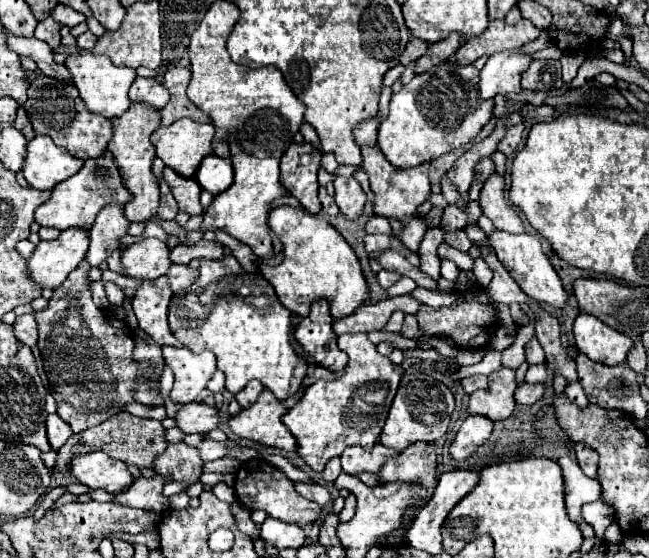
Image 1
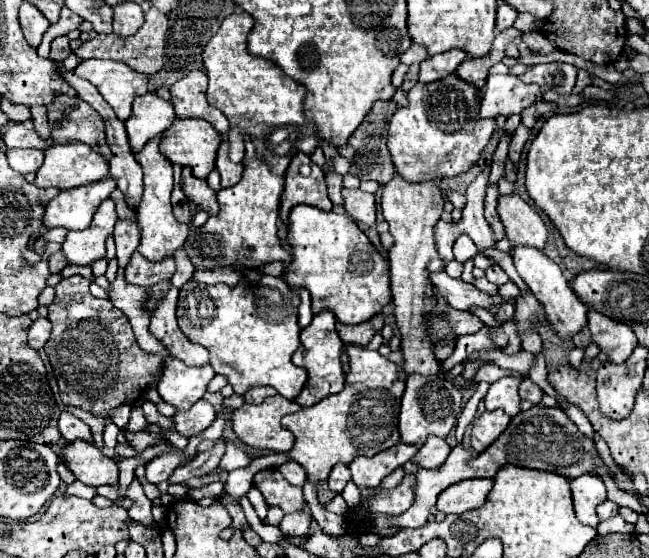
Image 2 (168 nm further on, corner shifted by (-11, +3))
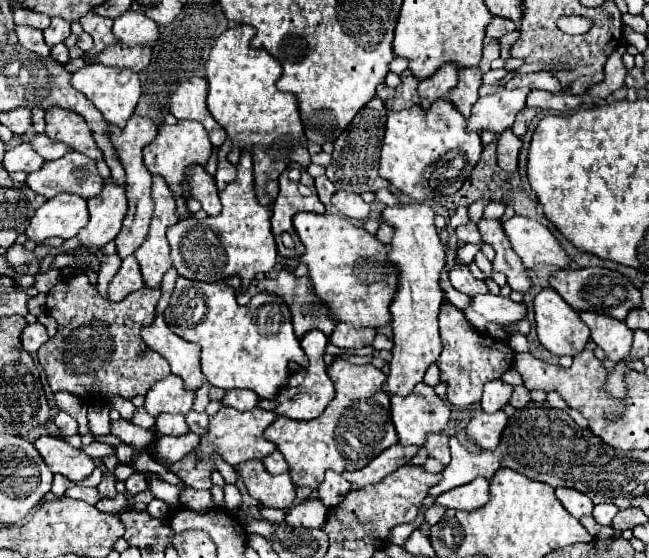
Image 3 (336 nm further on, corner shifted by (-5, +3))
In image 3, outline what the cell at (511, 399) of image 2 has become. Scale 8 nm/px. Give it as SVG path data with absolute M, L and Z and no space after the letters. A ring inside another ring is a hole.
M492 380L484 386L484 394L482 394L482 410L486 414L494 414L498 410L502 410L508 402L510 402L510 396L512 396L512 386L502 382L502 380Z

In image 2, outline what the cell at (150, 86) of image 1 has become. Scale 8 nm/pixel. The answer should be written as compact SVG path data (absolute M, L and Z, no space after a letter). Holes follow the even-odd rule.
M144 94L136 98L132 110L132 116L126 120L132 152L140 152L152 138L168 130L176 120L172 104L162 100L158 94Z

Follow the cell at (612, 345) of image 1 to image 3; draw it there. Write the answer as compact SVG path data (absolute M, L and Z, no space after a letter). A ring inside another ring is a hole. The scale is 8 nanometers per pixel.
M580 312L580 318L590 328L592 340L606 352L610 360L618 362L630 354L632 330L624 322L596 312Z

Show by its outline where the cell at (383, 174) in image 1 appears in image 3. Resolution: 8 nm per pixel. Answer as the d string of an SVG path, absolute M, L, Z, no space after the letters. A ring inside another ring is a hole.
M424 202L386 206L382 210L382 220L394 228L388 260L398 270L398 286L394 300L390 304L394 356L390 360L390 374L388 380L384 382L384 392L406 396L418 382L422 382L424 372L428 370L430 364L436 362L442 350L438 336L438 312L442 302L442 288L438 284L438 278L446 264L444 260L446 254L434 226L432 206Z

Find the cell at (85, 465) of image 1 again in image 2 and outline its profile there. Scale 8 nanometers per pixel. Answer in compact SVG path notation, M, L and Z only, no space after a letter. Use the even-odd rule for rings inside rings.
M76 440L64 446L60 454L62 464L76 476L76 480L86 486L102 486L118 482L118 466L116 460L106 458L100 448L90 442Z

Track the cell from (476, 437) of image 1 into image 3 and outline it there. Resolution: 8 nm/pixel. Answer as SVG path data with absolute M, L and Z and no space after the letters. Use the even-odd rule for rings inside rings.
M498 410L496 414L480 412L468 422L466 436L478 448L494 450L498 446L498 442L500 442L500 434L502 434L506 422L508 422L508 416L502 410Z

